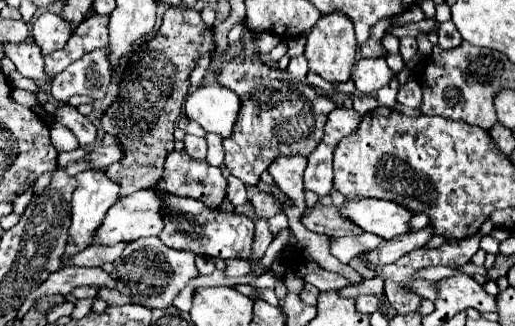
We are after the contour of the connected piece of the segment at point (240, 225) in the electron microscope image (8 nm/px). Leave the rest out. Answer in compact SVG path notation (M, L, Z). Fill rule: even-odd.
M164 197L164 223L166 227L160 233L160 239L166 247L192 251L196 255L206 257L220 257L220 259L250 259L252 257L252 243L254 243L254 221L248 215L222 211L222 209L208 209L196 199L190 197Z

